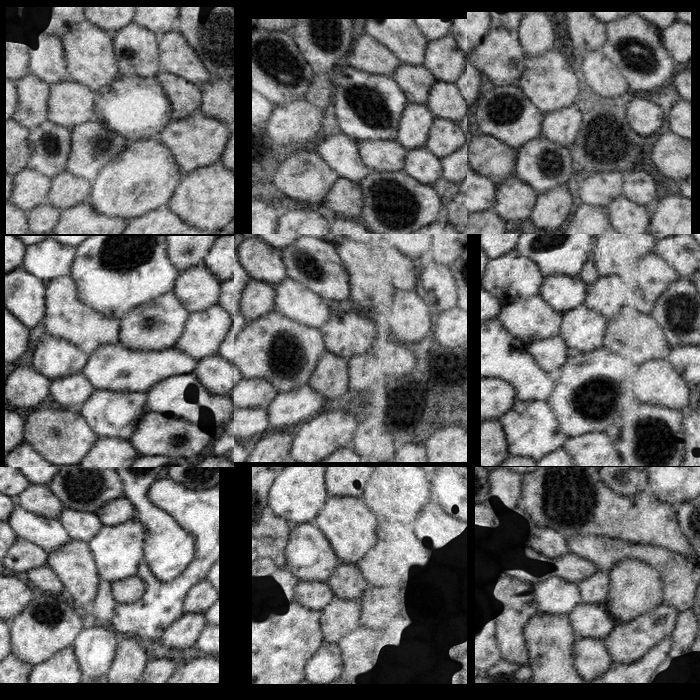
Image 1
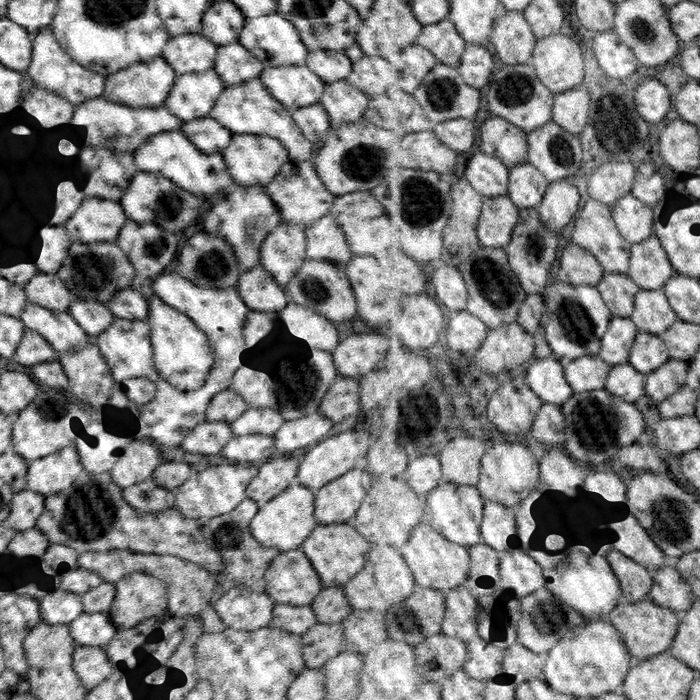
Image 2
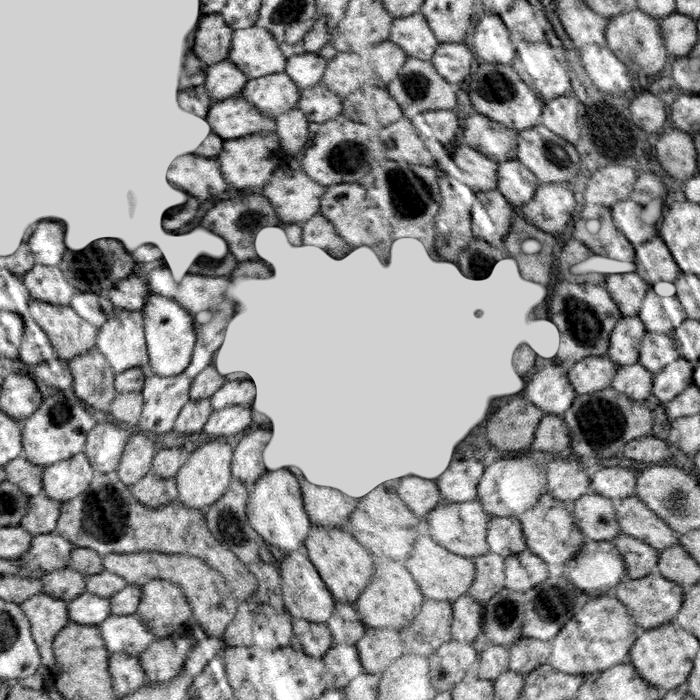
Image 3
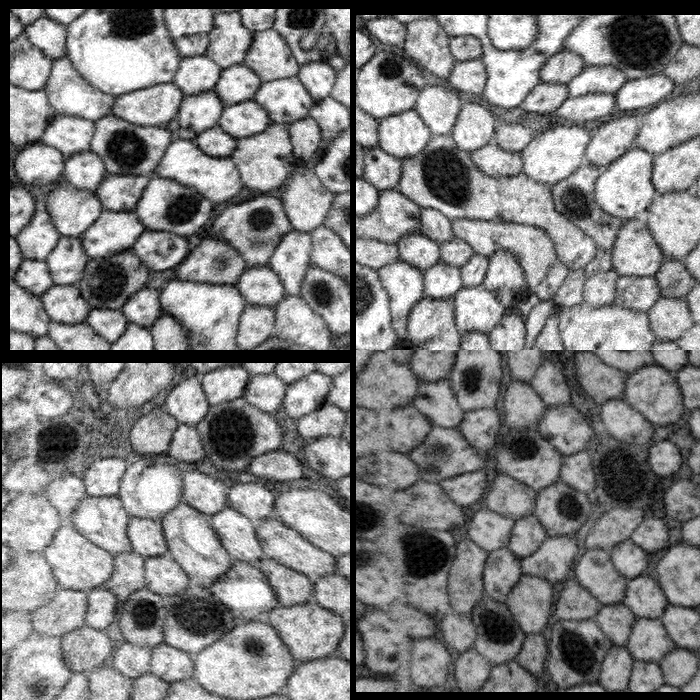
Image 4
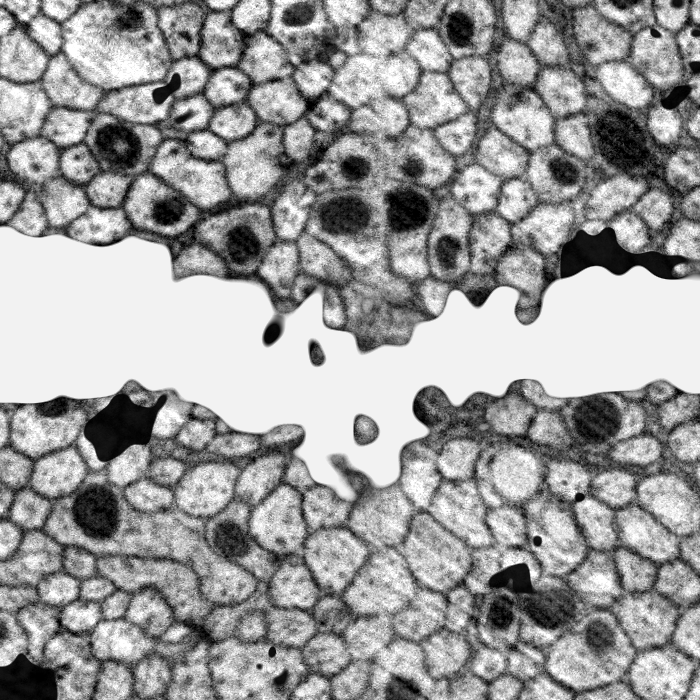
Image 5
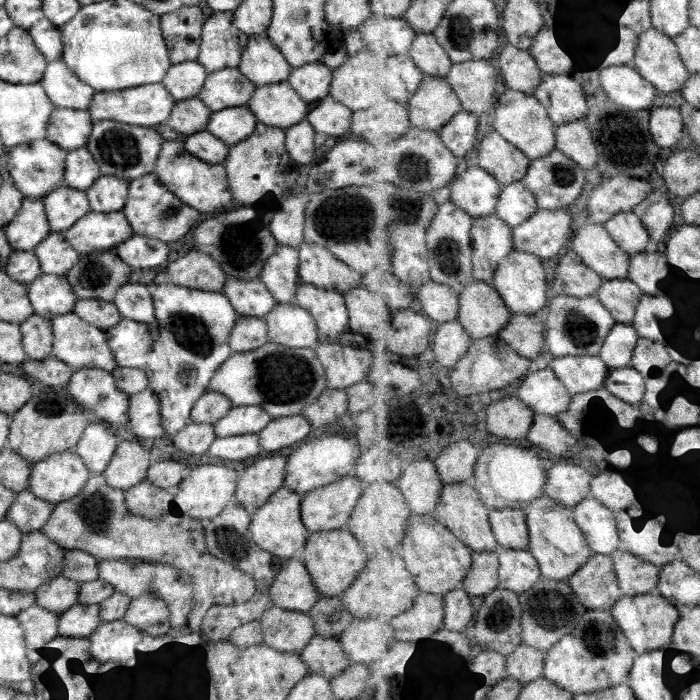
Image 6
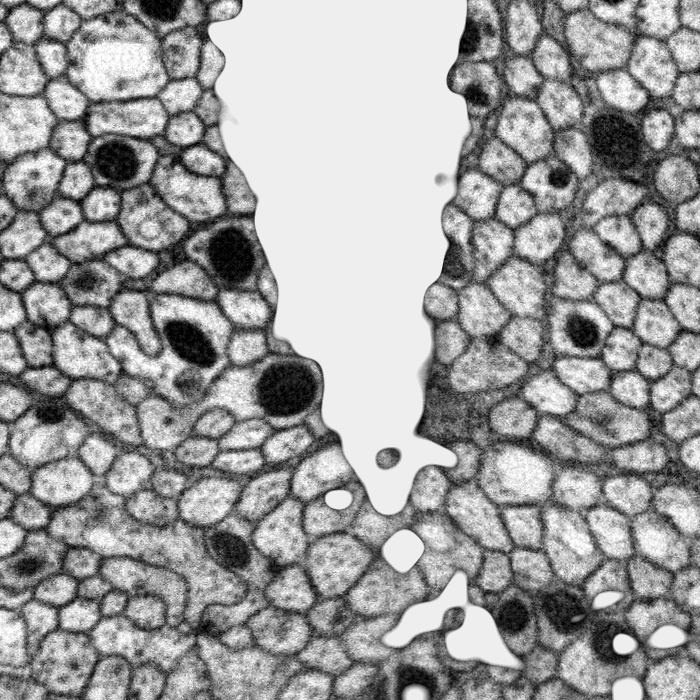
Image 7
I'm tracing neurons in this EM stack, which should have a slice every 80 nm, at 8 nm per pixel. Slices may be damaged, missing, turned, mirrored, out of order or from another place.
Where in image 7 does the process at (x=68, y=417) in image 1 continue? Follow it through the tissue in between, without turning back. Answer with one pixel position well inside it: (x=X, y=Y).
(x=62, y=215)

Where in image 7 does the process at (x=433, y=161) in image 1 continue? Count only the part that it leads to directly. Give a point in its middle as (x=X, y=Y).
(x=632, y=389)

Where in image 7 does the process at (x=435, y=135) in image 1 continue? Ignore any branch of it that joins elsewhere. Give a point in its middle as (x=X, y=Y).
(x=654, y=362)

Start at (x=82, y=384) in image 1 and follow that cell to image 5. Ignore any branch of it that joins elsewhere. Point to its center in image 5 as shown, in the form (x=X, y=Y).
(x=76, y=164)

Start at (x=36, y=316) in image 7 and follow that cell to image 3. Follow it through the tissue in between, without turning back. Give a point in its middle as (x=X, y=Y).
(x=45, y=284)

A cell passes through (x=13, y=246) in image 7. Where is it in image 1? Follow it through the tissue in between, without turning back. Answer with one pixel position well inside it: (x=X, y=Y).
(x=27, y=466)

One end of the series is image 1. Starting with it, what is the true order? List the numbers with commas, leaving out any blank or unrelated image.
1, 2, 3, 4, 5, 6, 7

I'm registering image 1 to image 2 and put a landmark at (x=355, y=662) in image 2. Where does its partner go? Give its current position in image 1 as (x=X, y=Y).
(x=370, y=641)

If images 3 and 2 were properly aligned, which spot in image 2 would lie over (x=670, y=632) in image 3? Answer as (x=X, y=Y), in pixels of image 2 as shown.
(x=664, y=666)

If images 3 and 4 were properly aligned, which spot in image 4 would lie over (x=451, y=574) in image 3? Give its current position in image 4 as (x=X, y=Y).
(x=90, y=563)

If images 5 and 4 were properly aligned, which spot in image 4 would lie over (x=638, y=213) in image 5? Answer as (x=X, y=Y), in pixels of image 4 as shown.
(x=636, y=545)

